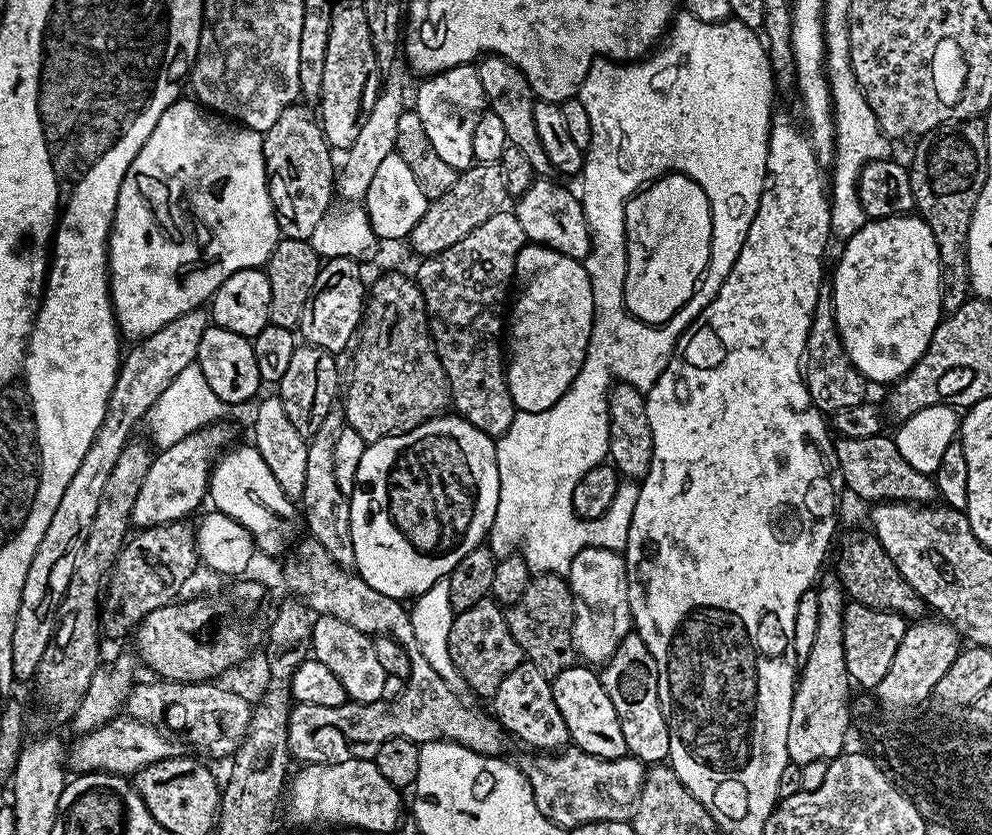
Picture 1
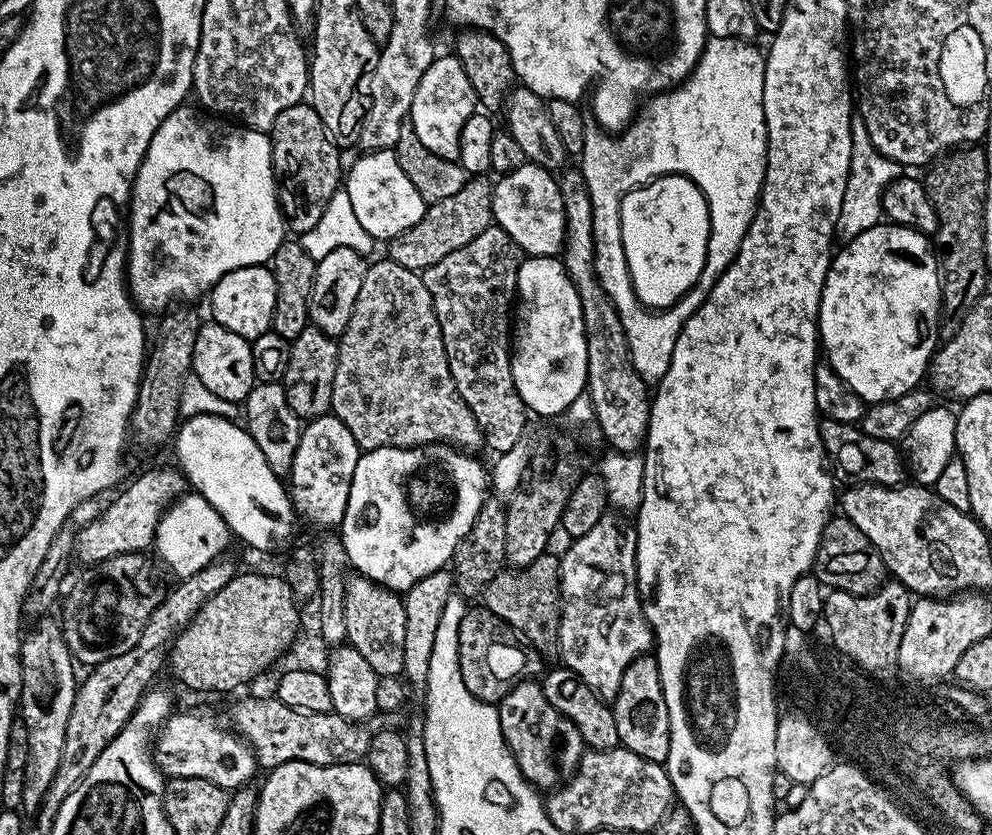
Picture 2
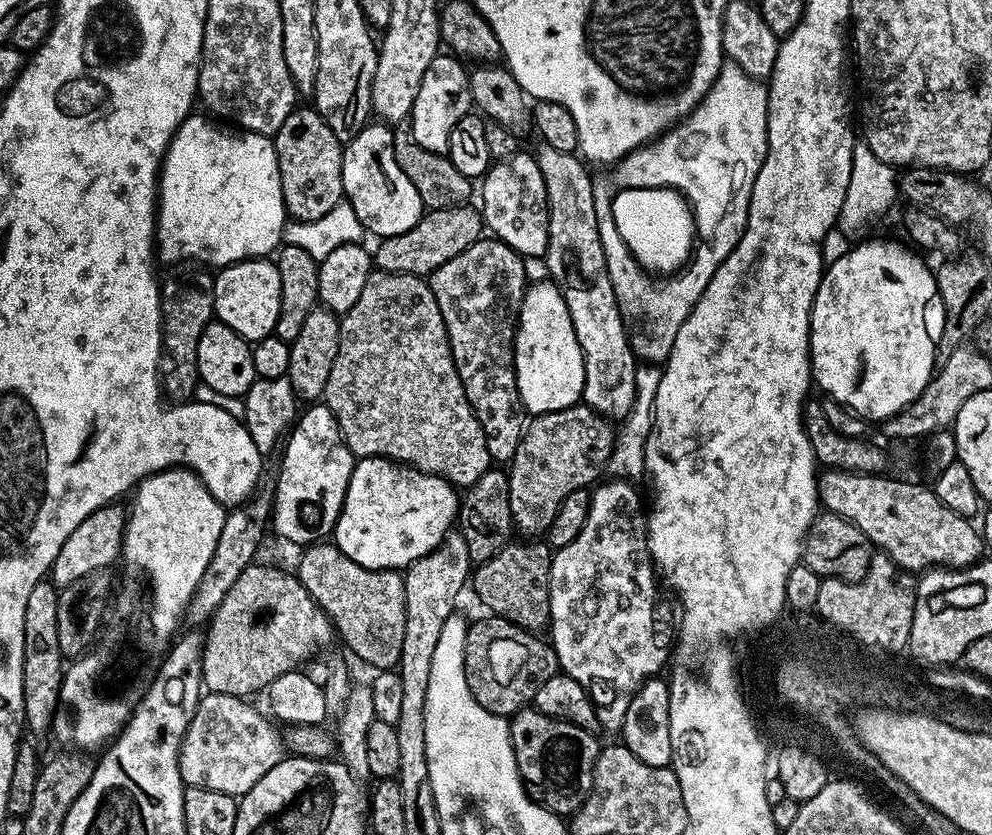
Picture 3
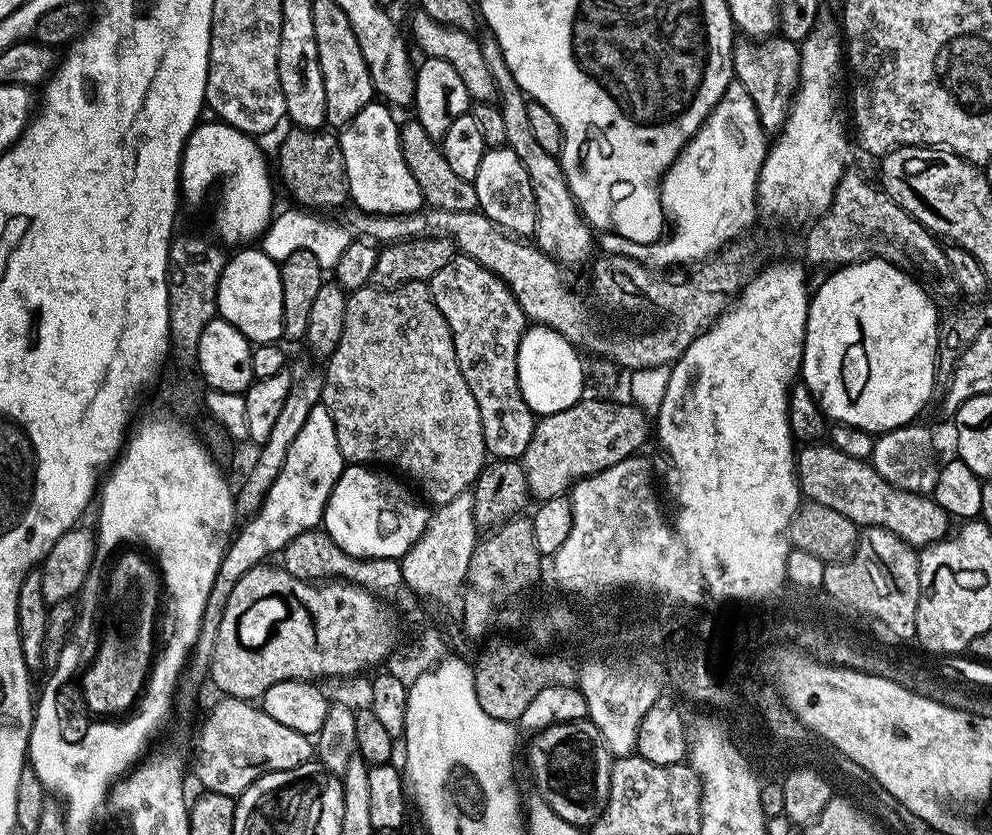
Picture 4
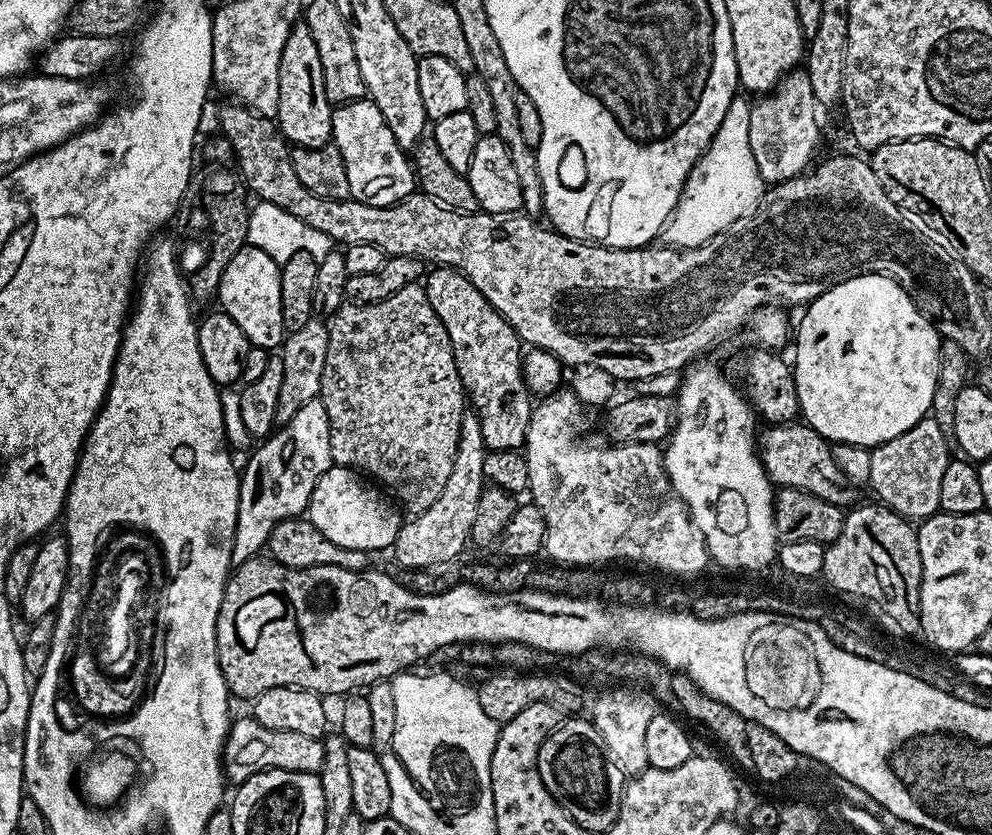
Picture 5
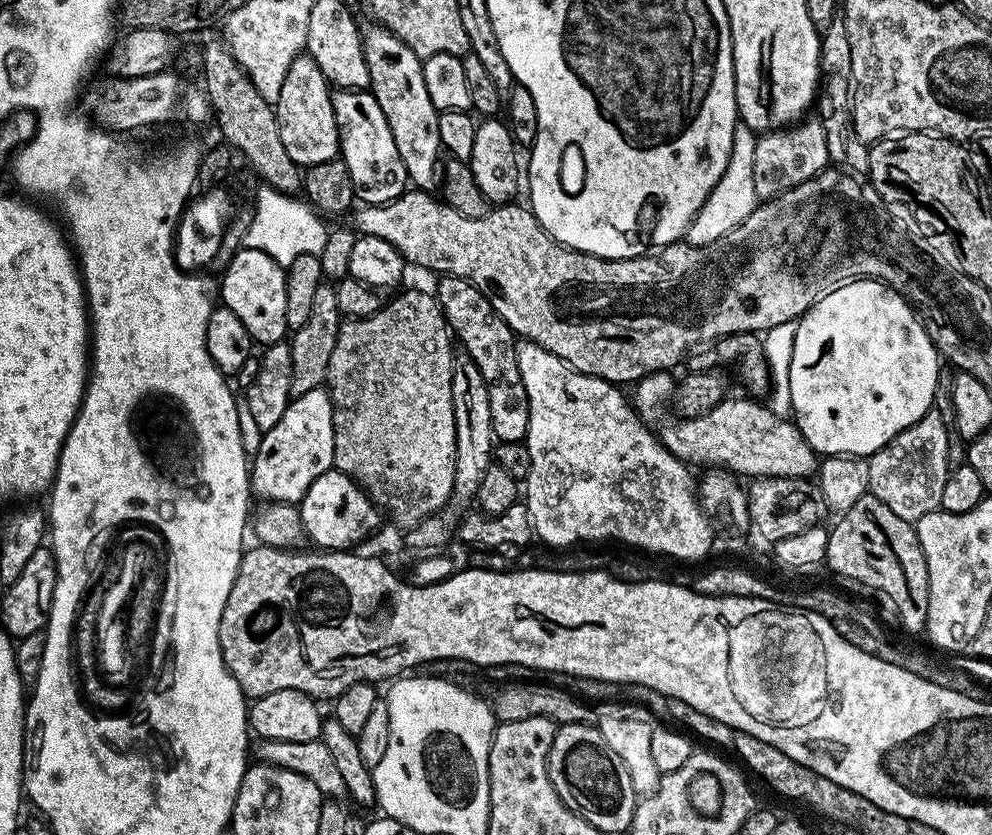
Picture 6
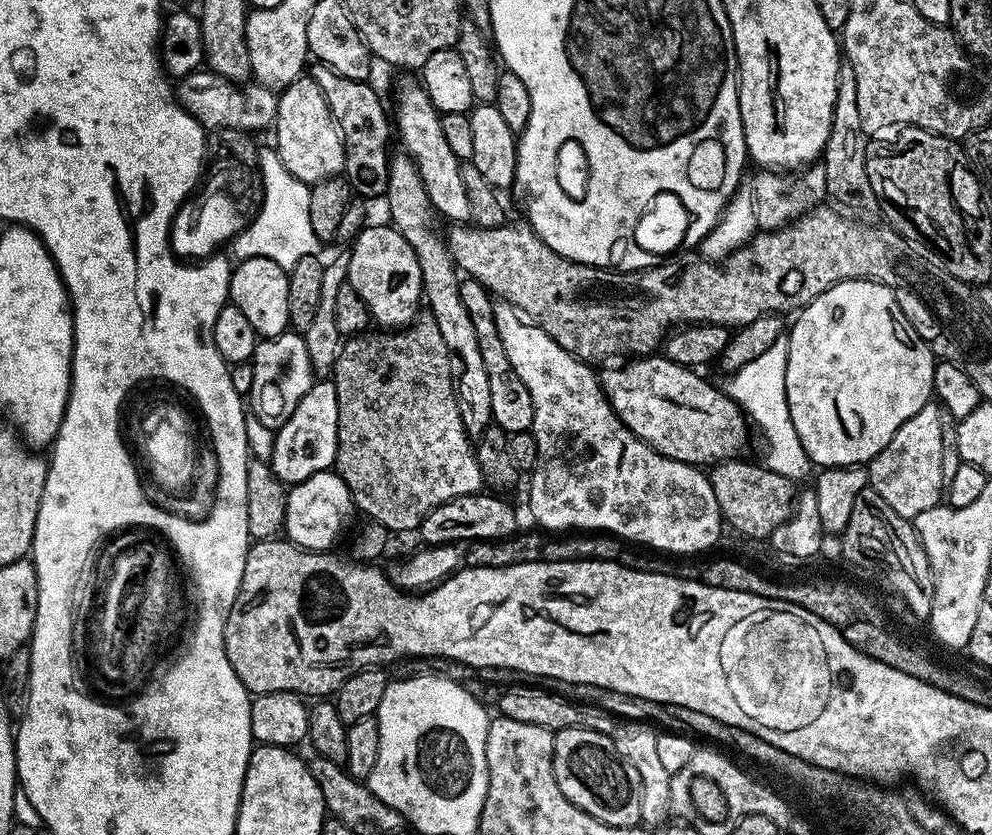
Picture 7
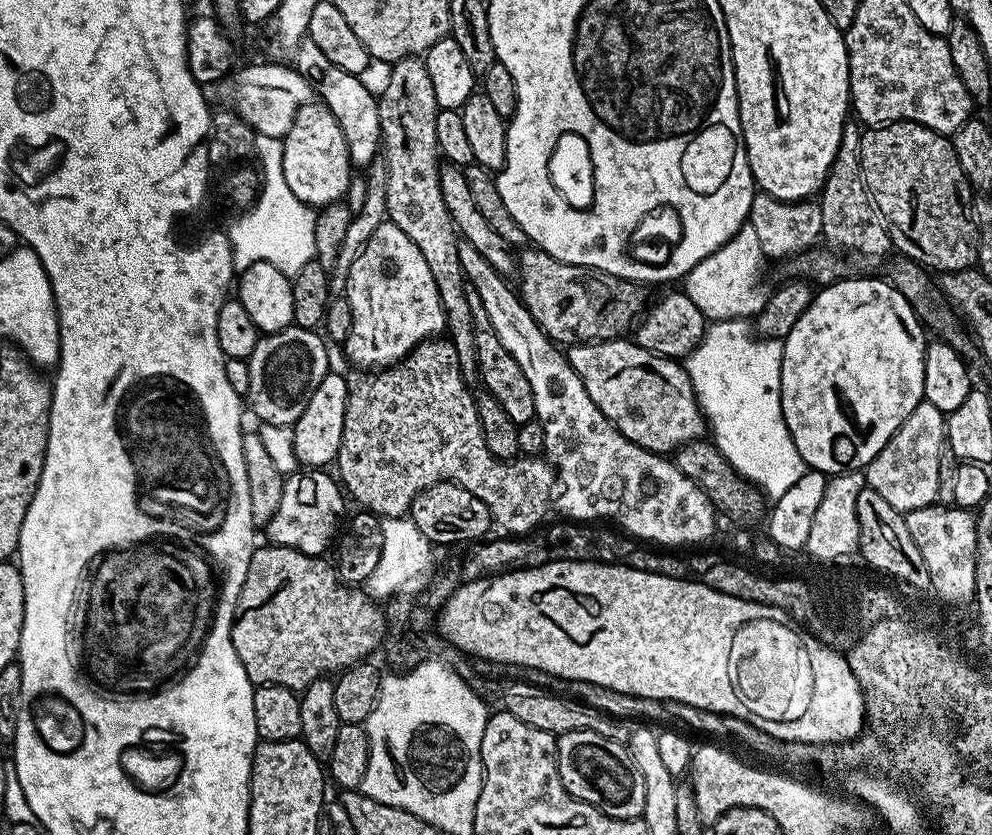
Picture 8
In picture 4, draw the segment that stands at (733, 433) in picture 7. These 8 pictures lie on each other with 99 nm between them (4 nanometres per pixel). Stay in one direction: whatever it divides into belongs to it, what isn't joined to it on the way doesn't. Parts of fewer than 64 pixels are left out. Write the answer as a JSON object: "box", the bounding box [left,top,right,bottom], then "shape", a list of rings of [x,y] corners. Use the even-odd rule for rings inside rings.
{"box":[796,442,950,550],"shape":[[[808,442],[796,454],[796,479],[800,482],[800,491],[809,501],[830,506],[830,510],[838,510],[838,514],[846,514],[857,526],[879,526],[889,528],[898,538],[902,538],[917,550],[923,550],[929,544],[937,544],[949,535],[950,517],[936,504],[931,495],[920,495],[918,492],[907,492],[884,481],[868,460],[850,458],[850,454],[842,454],[842,450],[833,448],[828,442]]]}

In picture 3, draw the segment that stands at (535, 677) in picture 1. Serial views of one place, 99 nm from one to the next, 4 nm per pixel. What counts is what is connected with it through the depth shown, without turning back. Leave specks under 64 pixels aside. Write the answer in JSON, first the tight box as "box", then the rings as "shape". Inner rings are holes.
{"box":[508,706,602,817],"shape":[[[535,706],[521,708],[511,717],[508,729],[520,778],[525,785],[531,786],[531,795],[557,816],[571,817],[592,793],[594,766],[602,747],[601,741],[596,741],[597,733],[579,728],[568,720],[556,720],[539,712]]]}

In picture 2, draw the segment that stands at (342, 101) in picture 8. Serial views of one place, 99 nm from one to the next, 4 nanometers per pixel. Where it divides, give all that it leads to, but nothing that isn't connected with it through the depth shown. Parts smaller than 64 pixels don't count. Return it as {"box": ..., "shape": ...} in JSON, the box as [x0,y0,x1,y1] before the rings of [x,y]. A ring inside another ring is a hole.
{"box":[342,150,425,242],"shape":[[[381,150],[379,152],[365,151],[364,156],[360,156],[352,164],[352,169],[347,169],[346,179],[343,181],[342,188],[350,194],[350,206],[354,206],[354,214],[358,217],[358,223],[370,234],[373,241],[390,242],[398,234],[410,230],[424,217],[425,203],[422,194],[414,190],[414,182],[406,178],[406,173],[402,171],[402,166],[398,166],[398,158],[395,151]]]}

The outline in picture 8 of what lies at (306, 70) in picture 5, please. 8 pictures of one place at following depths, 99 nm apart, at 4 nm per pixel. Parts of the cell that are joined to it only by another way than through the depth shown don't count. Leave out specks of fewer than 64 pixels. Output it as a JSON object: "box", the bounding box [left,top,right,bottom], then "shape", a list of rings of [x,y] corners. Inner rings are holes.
{"box":[282,102,354,210],"shape":[[[319,102],[303,104],[298,114],[294,114],[294,122],[282,137],[282,143],[282,174],[286,178],[286,186],[294,190],[294,198],[319,210],[326,204],[334,204],[347,197],[354,165],[348,157],[342,126],[338,126],[326,105]]]}

